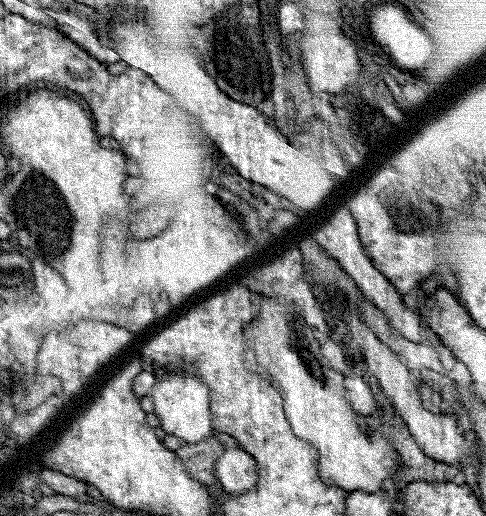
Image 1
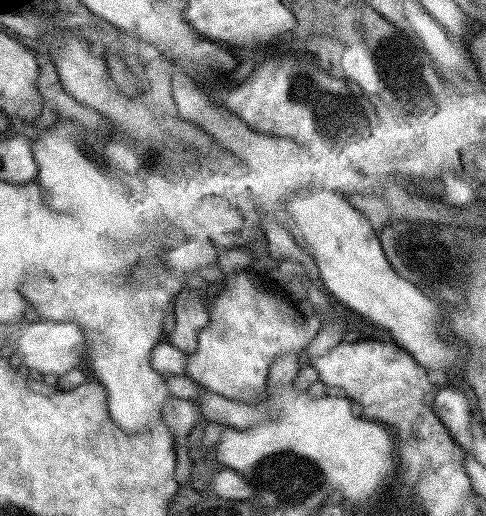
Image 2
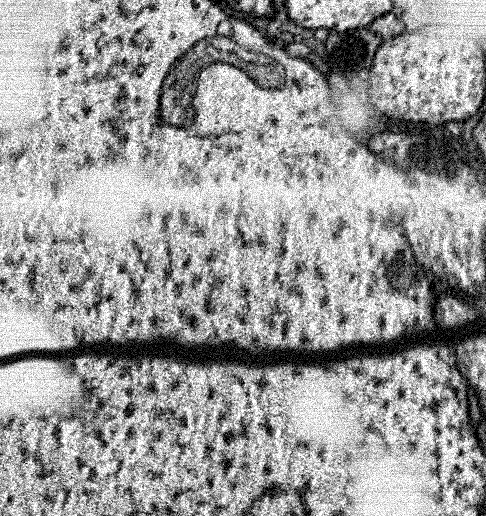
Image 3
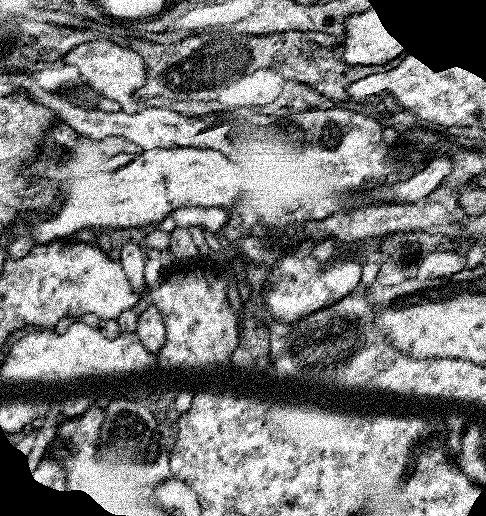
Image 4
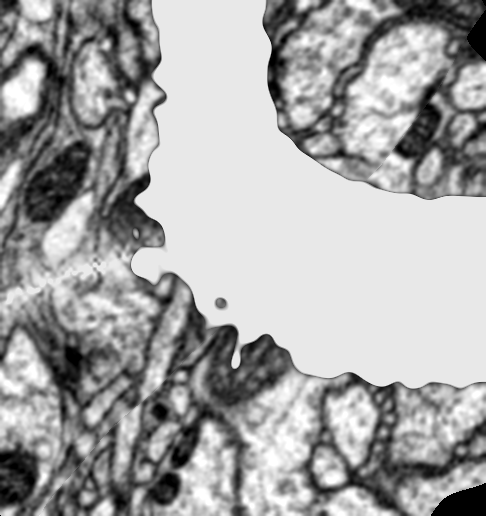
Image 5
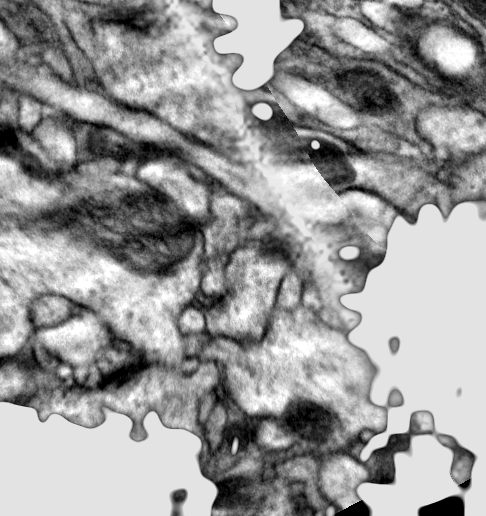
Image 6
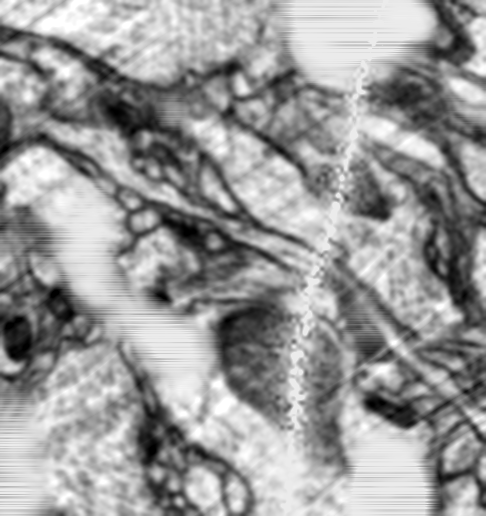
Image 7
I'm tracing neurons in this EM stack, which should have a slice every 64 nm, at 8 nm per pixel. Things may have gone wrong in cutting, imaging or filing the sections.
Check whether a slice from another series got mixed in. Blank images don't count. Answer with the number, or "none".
3

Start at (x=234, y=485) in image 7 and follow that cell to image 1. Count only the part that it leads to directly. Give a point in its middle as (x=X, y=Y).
(x=238, y=472)

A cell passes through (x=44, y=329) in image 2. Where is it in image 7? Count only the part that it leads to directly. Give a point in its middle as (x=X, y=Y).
(x=205, y=490)

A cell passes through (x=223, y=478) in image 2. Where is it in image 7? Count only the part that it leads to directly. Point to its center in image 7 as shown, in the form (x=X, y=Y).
(x=49, y=273)

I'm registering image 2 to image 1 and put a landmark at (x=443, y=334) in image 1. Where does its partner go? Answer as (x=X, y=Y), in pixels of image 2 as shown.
(x=186, y=67)

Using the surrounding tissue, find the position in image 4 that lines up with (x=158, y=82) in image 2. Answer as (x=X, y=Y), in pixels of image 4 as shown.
(x=452, y=186)

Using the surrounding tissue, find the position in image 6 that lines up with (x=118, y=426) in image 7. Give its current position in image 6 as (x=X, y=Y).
(x=130, y=403)

